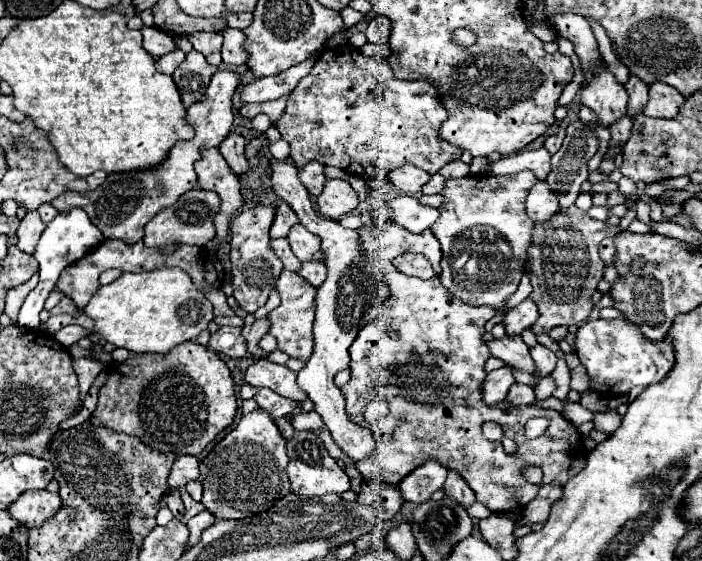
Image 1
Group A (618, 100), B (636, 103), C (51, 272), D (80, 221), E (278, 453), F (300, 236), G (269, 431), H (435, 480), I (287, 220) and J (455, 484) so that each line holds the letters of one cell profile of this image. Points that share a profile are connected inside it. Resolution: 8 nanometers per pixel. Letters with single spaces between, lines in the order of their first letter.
A
B
C D
E G
F
H
I
J

